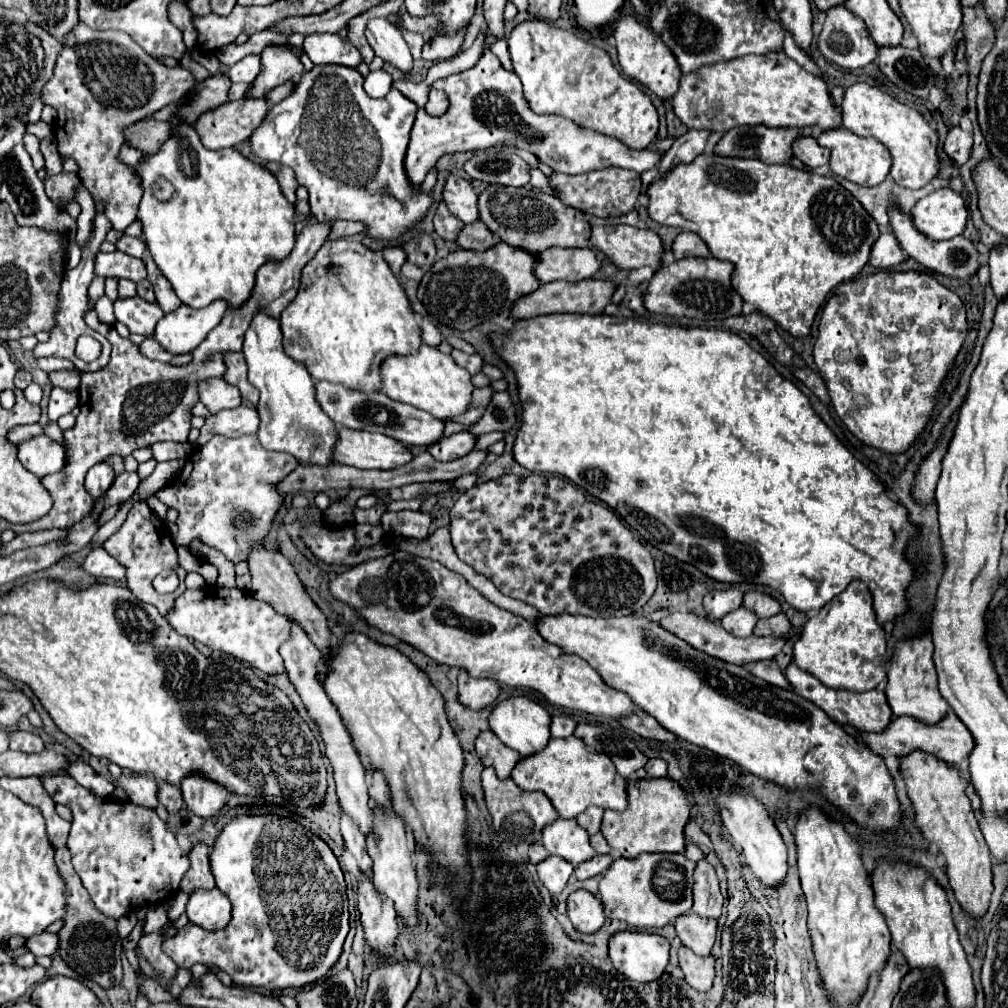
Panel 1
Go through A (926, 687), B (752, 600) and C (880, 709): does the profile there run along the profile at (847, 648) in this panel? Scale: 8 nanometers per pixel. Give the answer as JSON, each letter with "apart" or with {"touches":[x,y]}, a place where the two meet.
{"A":{"touches":[887,667]},"B":"apart","C":{"touches":[827,685]}}

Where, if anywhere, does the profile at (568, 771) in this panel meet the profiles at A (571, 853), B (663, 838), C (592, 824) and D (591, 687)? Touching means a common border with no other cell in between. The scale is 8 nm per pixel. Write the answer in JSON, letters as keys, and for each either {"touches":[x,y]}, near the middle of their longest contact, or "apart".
{"A":{"touches":[567,818]},"B":{"touches":[627,801]},"C":{"touches":[589,807]},"D":"apart"}

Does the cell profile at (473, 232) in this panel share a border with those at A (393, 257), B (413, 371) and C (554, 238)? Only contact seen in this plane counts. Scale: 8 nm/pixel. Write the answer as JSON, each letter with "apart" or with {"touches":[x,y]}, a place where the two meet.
{"A":"apart","B":"apart","C":{"touches":[489,229]}}

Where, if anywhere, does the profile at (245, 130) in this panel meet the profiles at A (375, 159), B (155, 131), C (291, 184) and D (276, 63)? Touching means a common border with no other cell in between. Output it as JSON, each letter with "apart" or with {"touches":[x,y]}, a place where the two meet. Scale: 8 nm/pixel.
{"A":{"touches":[260,124]},"B":"apart","C":"apart","D":{"touches":[255,97]}}

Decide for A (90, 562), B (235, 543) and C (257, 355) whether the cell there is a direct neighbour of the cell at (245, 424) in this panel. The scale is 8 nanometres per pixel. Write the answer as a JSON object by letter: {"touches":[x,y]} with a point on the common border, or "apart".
{"A":"apart","B":{"touches":[224,435]},"C":{"touches":[259,421]}}

